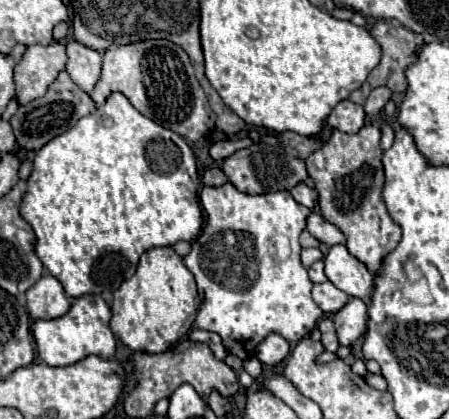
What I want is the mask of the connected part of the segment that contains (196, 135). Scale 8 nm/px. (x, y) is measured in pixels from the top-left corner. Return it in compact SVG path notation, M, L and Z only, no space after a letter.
M140 41L122 47L110 47L104 53L104 69L92 91L92 101L102 107L112 91L124 93L130 103L154 123L178 133L186 141L198 141L214 129L214 111L194 77L192 63L182 47L172 41Z

